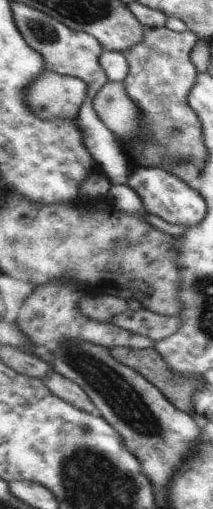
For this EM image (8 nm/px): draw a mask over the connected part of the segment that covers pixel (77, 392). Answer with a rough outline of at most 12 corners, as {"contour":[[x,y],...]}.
{"contour":[[54,371],[47,383],[57,396],[92,414],[100,409],[72,379]]}

